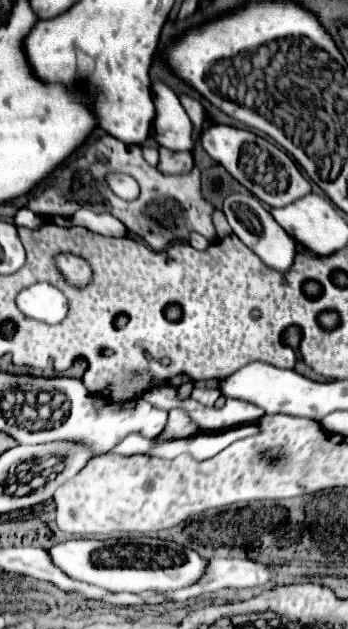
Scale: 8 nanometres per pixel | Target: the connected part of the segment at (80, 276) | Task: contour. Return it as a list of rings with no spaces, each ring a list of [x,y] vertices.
[[[58,253],[58,255],[54,255],[54,263],[56,263],[56,269],[60,271],[60,275],[64,277],[64,281],[76,289],[86,287],[92,281],[90,265],[78,255]]]

